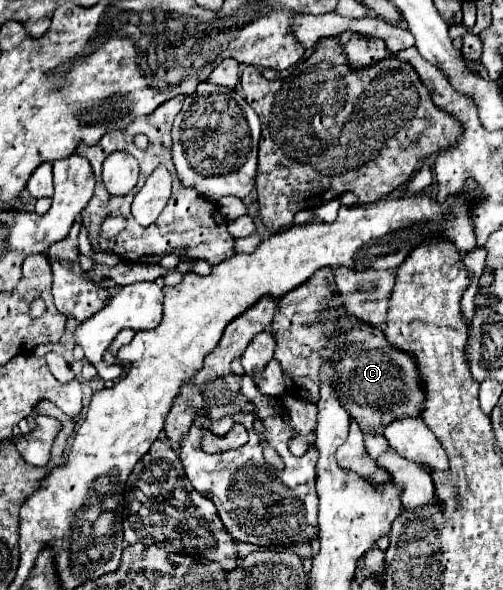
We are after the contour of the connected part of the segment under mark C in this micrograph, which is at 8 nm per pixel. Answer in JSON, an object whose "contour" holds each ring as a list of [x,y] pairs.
{"contour":[[[326,268],[284,294],[284,304],[272,322],[272,336],[276,340],[274,358],[284,370],[288,392],[296,392],[296,396],[316,402],[320,390],[320,368],[330,360],[338,370],[334,390],[340,404],[348,410],[350,418],[360,424],[364,434],[382,434],[392,420],[404,416],[420,418],[426,390],[420,380],[416,358],[410,352],[404,354],[404,350],[394,348],[380,328],[350,314],[342,306],[342,296],[336,290],[334,270],[328,270],[328,278],[324,278],[324,274]]]}

